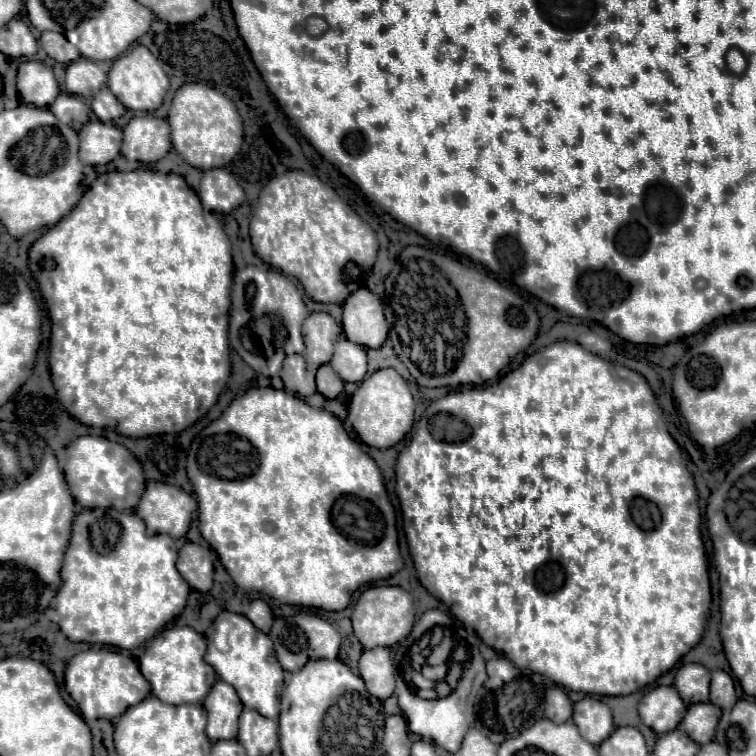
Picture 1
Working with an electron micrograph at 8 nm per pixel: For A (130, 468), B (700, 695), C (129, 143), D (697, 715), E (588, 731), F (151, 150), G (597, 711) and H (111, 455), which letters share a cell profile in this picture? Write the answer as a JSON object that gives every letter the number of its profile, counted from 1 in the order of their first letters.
{"A":1,"B":2,"C":3,"D":4,"E":5,"F":3,"G":5,"H":1}

